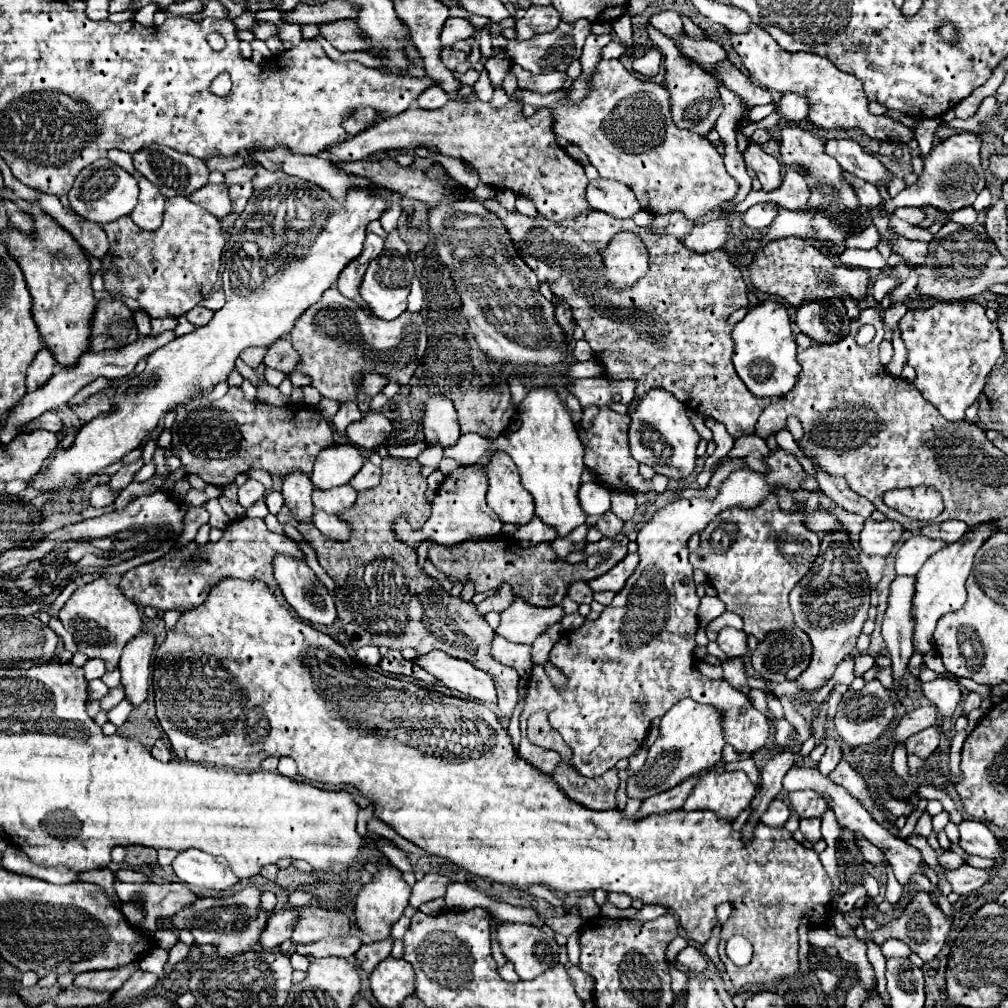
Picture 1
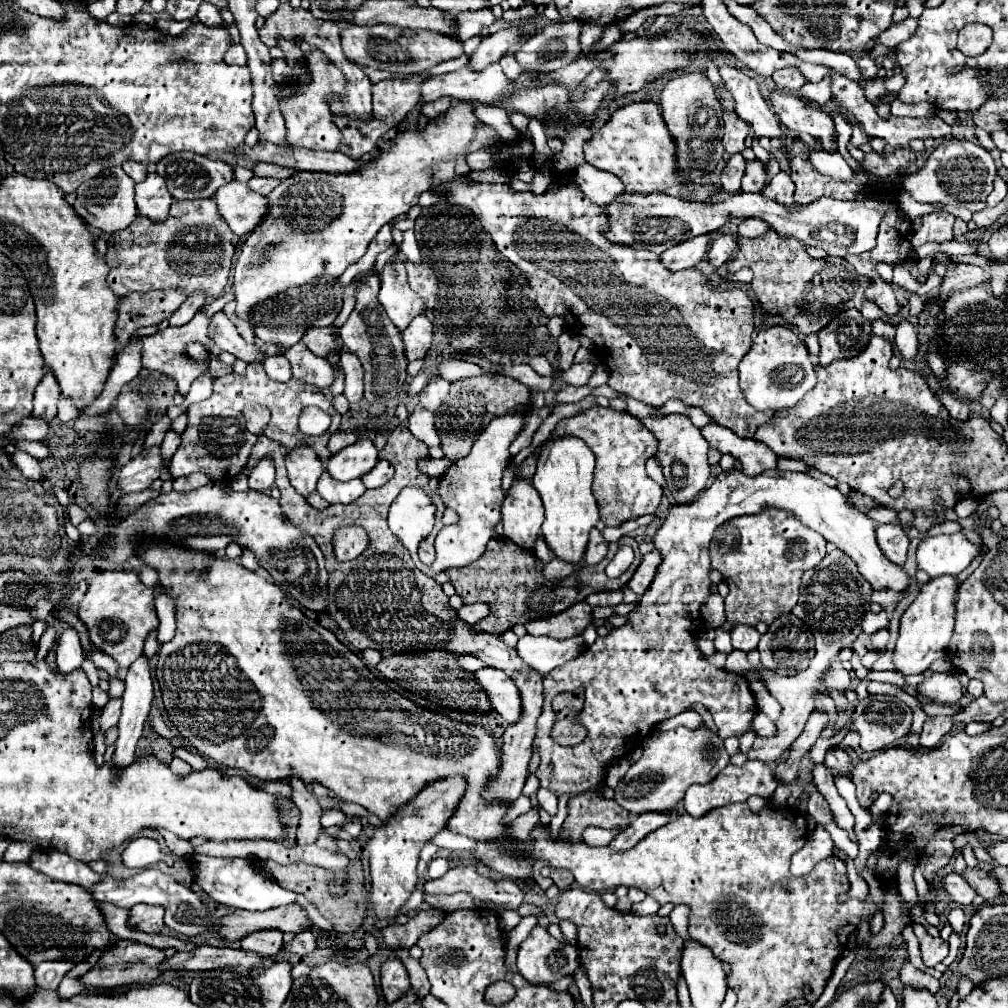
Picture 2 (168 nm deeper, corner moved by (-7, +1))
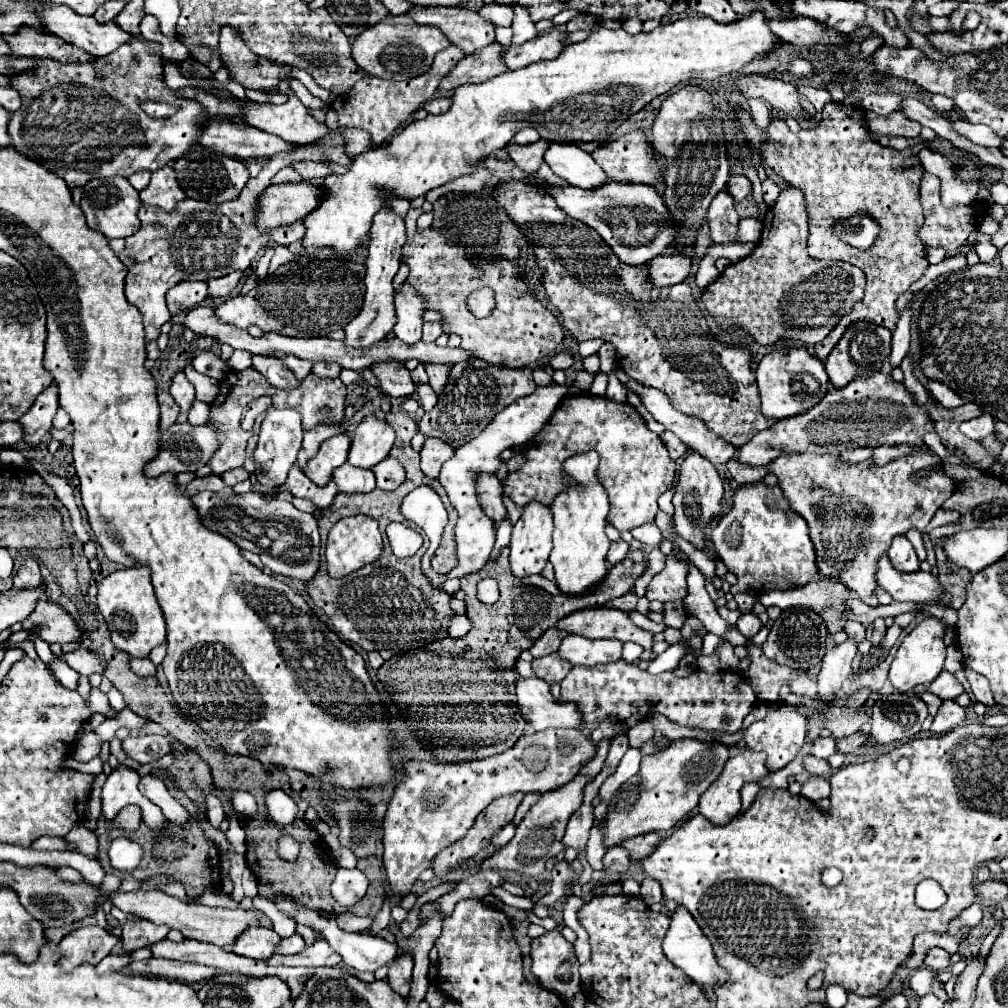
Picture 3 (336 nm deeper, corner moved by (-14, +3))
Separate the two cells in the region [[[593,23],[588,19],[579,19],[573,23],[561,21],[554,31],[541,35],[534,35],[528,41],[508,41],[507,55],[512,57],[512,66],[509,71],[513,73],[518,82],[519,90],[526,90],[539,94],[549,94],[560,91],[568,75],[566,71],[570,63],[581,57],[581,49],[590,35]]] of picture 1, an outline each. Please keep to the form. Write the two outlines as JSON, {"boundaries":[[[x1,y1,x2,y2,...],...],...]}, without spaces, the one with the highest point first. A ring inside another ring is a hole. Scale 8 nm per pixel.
{"boundaries":[[[584,18,573,23,561,21,554,31,534,35,528,41,508,41,508,45,506,45,507,55,512,57,513,63,530,71,532,74,543,74,544,72,557,70,566,72,570,63,581,57,581,49,588,35,590,35,591,29,593,29,592,26,593,23]],[[512,63,509,71,513,73,518,82,519,90,526,90,539,94,549,94,560,91,568,75,562,71,549,71,543,74,532,74,530,71]]]}

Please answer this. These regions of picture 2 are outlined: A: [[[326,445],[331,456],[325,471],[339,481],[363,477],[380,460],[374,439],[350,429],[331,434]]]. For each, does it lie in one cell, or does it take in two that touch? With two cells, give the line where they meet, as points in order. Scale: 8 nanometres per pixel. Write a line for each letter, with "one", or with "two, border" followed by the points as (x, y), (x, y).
A: two, border (359, 435), (352, 443), (331, 455)

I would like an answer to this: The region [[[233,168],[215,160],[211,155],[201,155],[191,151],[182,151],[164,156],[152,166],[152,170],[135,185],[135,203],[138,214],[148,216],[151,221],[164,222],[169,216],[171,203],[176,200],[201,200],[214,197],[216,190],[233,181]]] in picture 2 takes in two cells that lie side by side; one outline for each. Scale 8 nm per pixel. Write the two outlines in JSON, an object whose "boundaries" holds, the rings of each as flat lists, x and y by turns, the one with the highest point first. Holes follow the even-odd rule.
{"boundaries":[[[182,151,164,156,152,169,165,179,167,188,176,200,201,200,214,197,216,190,233,181,233,168,215,160,211,155,201,155,191,151]],[[153,169,135,185,135,203,138,214,148,216,151,221,164,222,169,216,172,201,165,179]]]}

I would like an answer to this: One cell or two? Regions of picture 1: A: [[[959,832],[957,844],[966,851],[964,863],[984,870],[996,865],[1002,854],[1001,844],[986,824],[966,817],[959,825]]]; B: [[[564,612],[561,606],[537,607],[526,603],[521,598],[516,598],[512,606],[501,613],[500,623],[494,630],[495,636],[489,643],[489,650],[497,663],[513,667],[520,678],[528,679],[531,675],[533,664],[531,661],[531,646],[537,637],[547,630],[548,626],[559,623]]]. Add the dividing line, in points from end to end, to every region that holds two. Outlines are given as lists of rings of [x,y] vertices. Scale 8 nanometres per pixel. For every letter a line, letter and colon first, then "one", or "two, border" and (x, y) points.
A: two, border (966, 854), (978, 854), (982, 857), (988, 856), (995, 859)
B: two, border (495, 636), (499, 635), (514, 642), (531, 645)

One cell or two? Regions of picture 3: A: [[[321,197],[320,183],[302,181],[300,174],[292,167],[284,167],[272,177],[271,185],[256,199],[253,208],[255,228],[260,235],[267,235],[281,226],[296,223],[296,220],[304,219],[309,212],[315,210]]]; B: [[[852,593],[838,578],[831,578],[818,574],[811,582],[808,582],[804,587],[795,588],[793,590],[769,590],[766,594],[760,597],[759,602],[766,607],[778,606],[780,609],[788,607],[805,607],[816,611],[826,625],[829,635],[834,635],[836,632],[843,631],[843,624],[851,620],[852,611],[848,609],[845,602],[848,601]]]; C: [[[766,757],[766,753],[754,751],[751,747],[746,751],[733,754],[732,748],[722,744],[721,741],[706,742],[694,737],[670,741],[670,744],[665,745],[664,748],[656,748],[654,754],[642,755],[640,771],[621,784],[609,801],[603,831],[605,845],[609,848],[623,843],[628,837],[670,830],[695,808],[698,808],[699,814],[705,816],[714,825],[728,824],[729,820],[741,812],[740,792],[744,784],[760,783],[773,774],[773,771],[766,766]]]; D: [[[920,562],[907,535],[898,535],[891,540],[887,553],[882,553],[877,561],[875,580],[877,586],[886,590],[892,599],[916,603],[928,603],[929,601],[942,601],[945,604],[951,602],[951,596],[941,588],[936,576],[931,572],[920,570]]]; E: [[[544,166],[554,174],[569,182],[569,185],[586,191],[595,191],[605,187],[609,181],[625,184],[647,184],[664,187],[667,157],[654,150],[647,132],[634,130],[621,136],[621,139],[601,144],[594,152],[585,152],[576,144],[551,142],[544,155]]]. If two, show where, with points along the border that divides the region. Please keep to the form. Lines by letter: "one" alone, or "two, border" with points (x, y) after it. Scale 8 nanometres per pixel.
A: two, border (301, 181), (286, 182), (271, 183)
B: one
C: two, border (732, 753), (717, 778), (699, 796), (697, 807)
D: two, border (887, 553), (889, 561), (898, 569), (907, 572), (919, 570)
E: two, border (591, 153), (591, 157), (609, 180)

